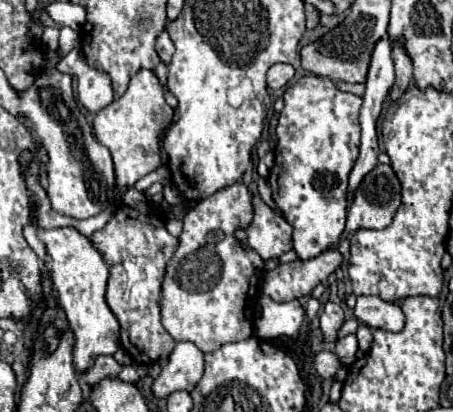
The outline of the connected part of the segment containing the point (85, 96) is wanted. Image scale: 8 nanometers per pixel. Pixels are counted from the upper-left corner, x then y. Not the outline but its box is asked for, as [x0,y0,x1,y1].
[59,47,115,113]

